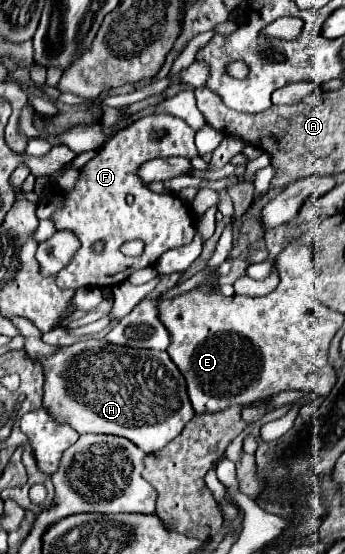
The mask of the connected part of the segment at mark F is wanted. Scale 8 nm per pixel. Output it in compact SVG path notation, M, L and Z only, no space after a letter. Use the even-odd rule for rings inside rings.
M153 114L137 120L135 124L117 132L115 138L103 146L93 160L89 160L83 168L81 182L65 194L63 210L53 214L57 230L71 230L81 240L81 248L73 256L73 262L65 266L57 274L59 288L81 288L81 286L115 286L129 278L131 272L155 266L163 252L171 248L185 246L193 240L195 228L189 206L173 194L155 194L151 192L143 180L137 178L137 168L153 158L197 156L195 148L195 130L177 116ZM151 130L163 130L165 136L161 140L151 138ZM127 194L133 194L133 204L127 204ZM135 238L147 238L145 252L141 256L129 258L121 254L121 246ZM103 242L103 250L95 252L93 246Z

